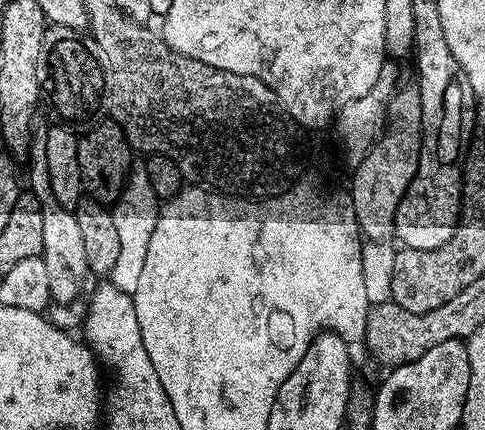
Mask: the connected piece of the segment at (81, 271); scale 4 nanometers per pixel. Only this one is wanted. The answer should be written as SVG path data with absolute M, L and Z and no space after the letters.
M36 129L32 132L32 146L30 148L30 164L32 163L32 172L28 179L32 182L30 187L31 194L38 197L40 208L42 209L42 249L44 264L46 265L46 274L51 302L72 303L81 298L80 290L84 287L84 282L90 279L90 272L86 265L86 253L82 242L82 233L80 232L78 221L76 220L75 210L63 207L54 197L50 189L50 173L46 165L46 137L47 130Z

